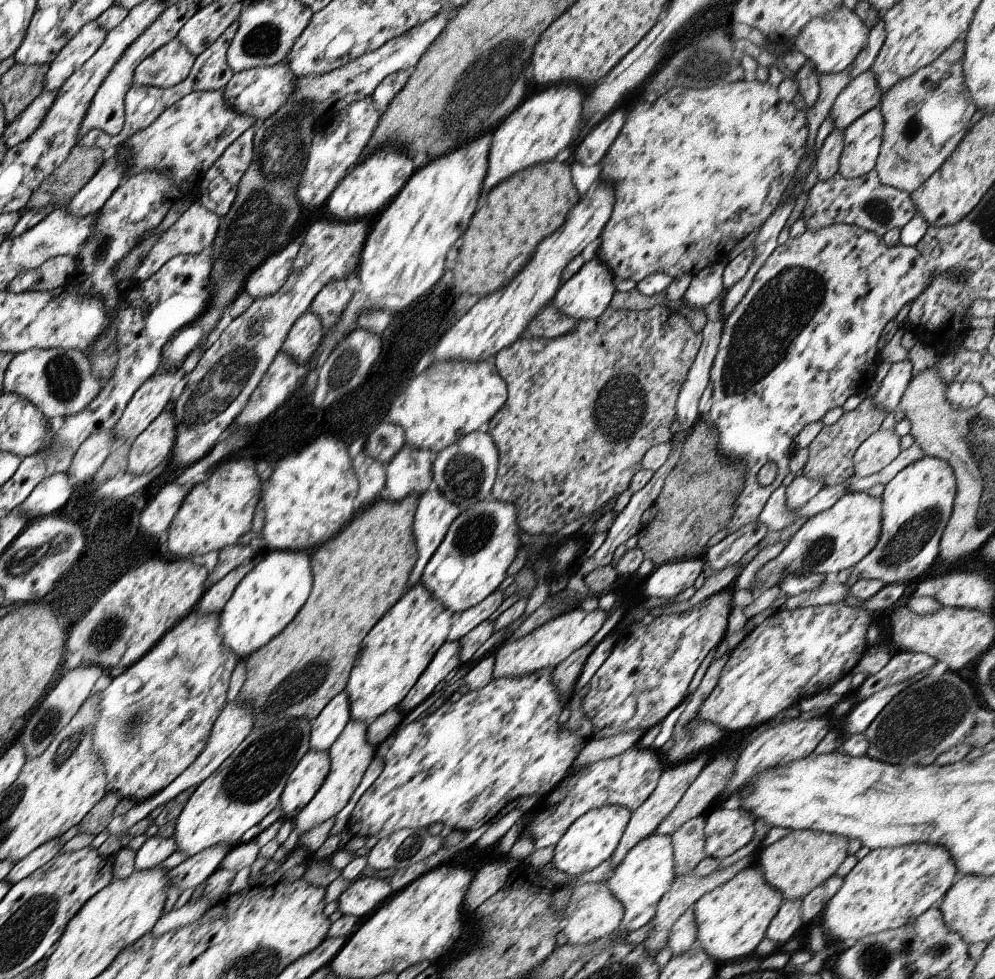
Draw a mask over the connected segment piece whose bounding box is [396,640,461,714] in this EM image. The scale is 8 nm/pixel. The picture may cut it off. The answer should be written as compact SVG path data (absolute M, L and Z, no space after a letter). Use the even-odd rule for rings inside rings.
M446 641L436 651L432 662L428 664L426 670L420 675L416 684L412 686L410 692L406 694L404 700L402 700L396 709L407 714L425 701L432 694L432 690L436 688L436 685L442 682L456 666L460 666L460 657L460 641Z

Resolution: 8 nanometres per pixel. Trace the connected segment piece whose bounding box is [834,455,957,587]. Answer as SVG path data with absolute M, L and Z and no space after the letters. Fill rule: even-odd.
M924 455L905 466L886 484L881 496L881 535L874 550L854 566L836 574L836 581L848 587L860 579L878 579L885 585L902 582L913 585L914 578L939 562L939 544L950 520L956 493L953 468L944 459Z

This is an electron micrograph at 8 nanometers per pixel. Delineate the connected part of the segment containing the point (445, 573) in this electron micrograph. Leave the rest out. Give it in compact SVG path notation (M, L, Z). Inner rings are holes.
M491 496L462 511L427 562L420 582L454 613L472 608L488 598L504 582L508 568L522 546L523 532L517 516L511 502L497 501Z

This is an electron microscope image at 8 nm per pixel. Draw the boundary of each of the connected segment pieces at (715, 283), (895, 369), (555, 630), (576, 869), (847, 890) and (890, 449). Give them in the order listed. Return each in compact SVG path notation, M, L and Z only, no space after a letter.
M726 261L712 263L704 270L692 276L688 290L684 293L684 302L704 308L710 304L720 292L724 291L723 272Z
M908 357L892 363L886 377L881 382L880 390L873 397L875 407L882 407L887 414L899 410L899 400L912 377L912 361Z
M578 605L545 622L532 632L511 642L502 643L495 651L493 677L523 677L524 675L555 667L566 660L575 650L587 645L605 623L607 612L596 608L592 612L583 611Z
M618 805L601 806L585 812L568 827L554 847L553 866L572 876L600 866L616 850L631 816L631 810Z
M919 842L872 849L843 878L844 884L828 901L821 917L821 925L827 936L837 942L858 940L862 937L878 934L882 931L894 930L924 914L930 907L938 905L943 896L957 880L959 870L953 861L952 853L942 845Z
M878 429L858 447L853 456L854 476L861 478L877 473L900 453L900 437L894 429Z

